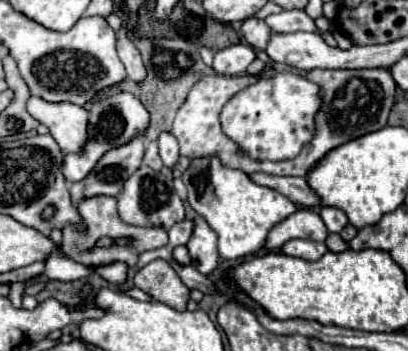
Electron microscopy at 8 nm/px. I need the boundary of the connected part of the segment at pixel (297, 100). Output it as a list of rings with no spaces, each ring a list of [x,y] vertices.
[[[279,72],[275,78],[259,80],[257,84],[241,90],[221,112],[225,134],[257,160],[287,160],[313,136],[313,112],[321,106],[317,84],[291,72]]]

